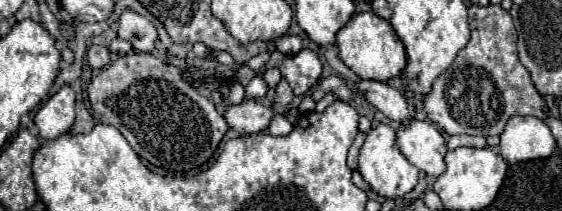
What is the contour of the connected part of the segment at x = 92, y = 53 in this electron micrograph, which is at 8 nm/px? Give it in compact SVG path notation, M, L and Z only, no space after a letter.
M89 46L87 50L87 62L91 68L103 68L111 62L111 56L109 56L109 50L105 46Z

